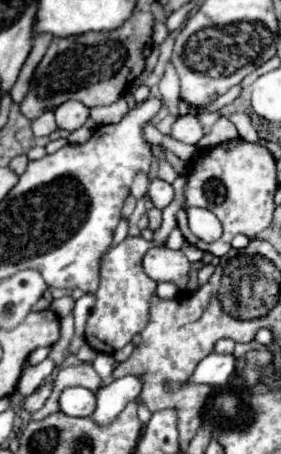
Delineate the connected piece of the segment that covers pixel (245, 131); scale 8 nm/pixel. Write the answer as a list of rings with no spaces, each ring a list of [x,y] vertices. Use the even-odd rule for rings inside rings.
[[[233,114],[233,116],[229,116],[229,118],[235,122],[235,126],[237,126],[237,130],[239,130],[239,136],[241,136],[243,140],[247,140],[247,142],[257,142],[257,140],[259,140],[257,132],[251,132],[251,120],[249,120],[247,114]]]

